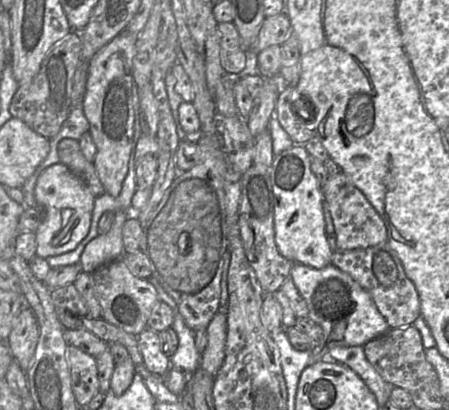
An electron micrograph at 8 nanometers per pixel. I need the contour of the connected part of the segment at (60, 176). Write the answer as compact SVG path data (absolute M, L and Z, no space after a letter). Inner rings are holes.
M62 162L51 165L36 181L34 196L43 220L34 232L36 255L42 258L61 255L74 250L87 236L91 227L95 197L87 185Z

